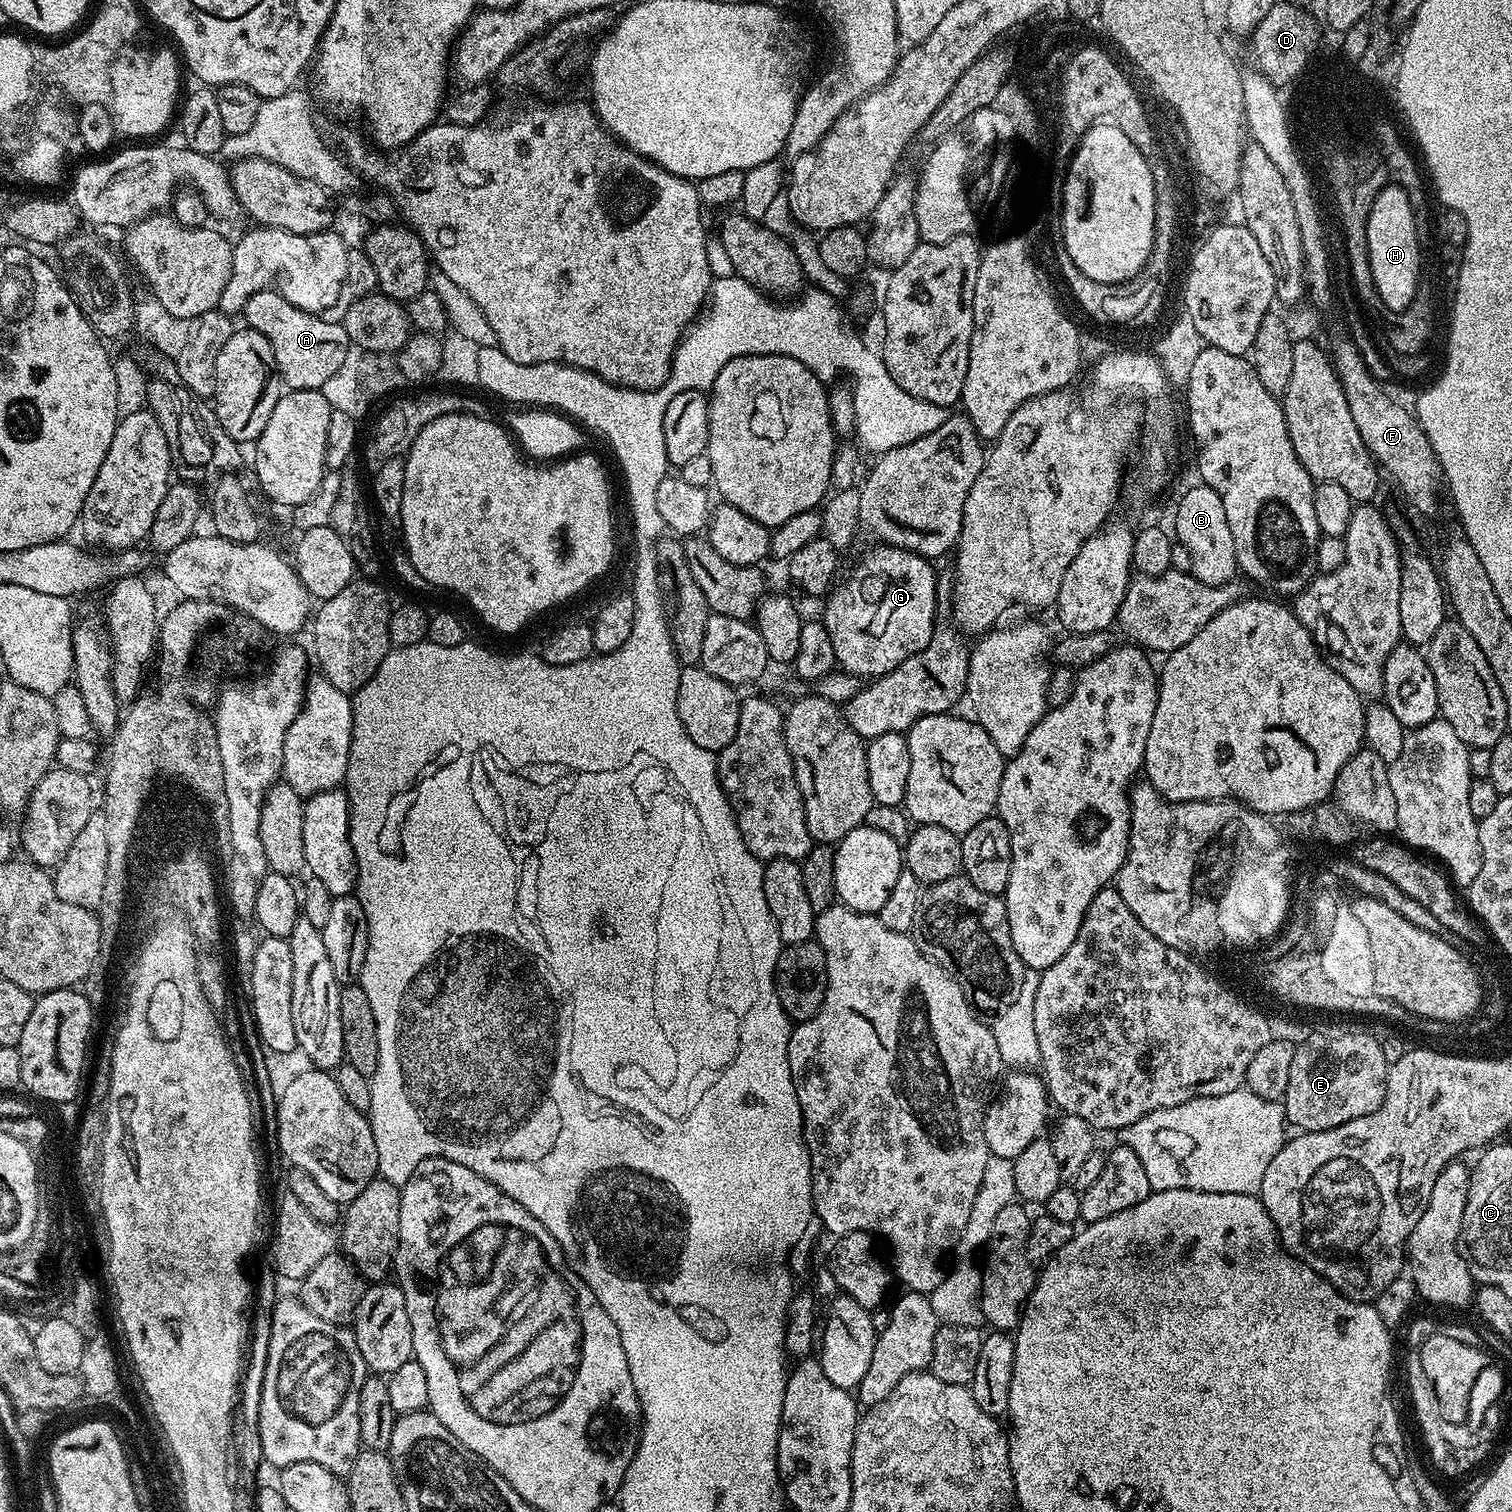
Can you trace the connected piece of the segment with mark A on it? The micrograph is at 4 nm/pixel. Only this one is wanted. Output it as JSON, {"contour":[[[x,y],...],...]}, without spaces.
{"contour":[[[276,290],[256,292],[246,302],[242,319],[247,327],[260,332],[270,342],[270,350],[274,350],[276,371],[280,379],[289,389],[315,388],[323,389],[326,378],[342,366],[346,354],[350,350],[350,341],[343,323],[324,320],[323,315],[313,311],[307,312],[280,295]]]}

